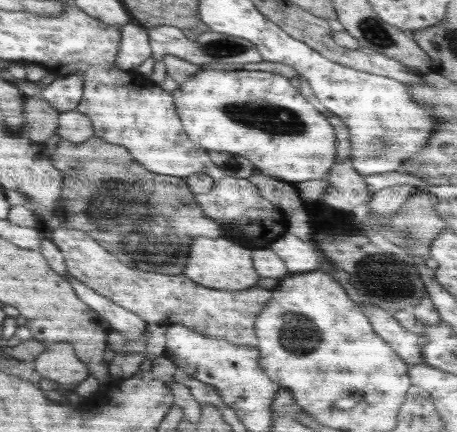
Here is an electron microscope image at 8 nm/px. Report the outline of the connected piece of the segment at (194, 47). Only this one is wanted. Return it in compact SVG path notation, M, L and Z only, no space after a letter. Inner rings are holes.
M162 25L148 29L148 34L153 52L152 58L154 58L154 60L163 59L165 54L171 54L172 56L183 58L198 66L206 66L206 64L208 64L208 66L212 66L212 68L216 70L240 70L244 64L260 62L260 60L262 60L260 51L250 40L222 34L221 32L210 30L202 33L196 39L190 39L179 28ZM220 64L222 64L222 66L220 66Z

